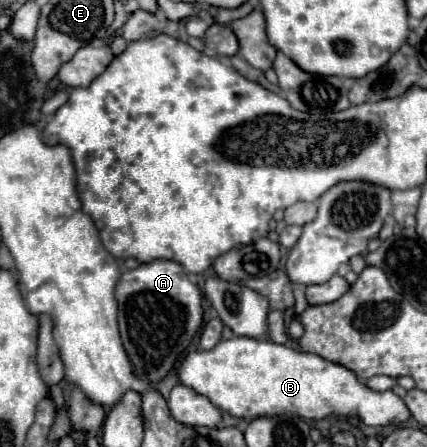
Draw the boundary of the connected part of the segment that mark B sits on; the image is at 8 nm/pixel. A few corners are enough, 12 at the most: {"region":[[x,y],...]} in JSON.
{"region":[[235,336],[179,382],[237,418],[411,418],[343,364]]}

